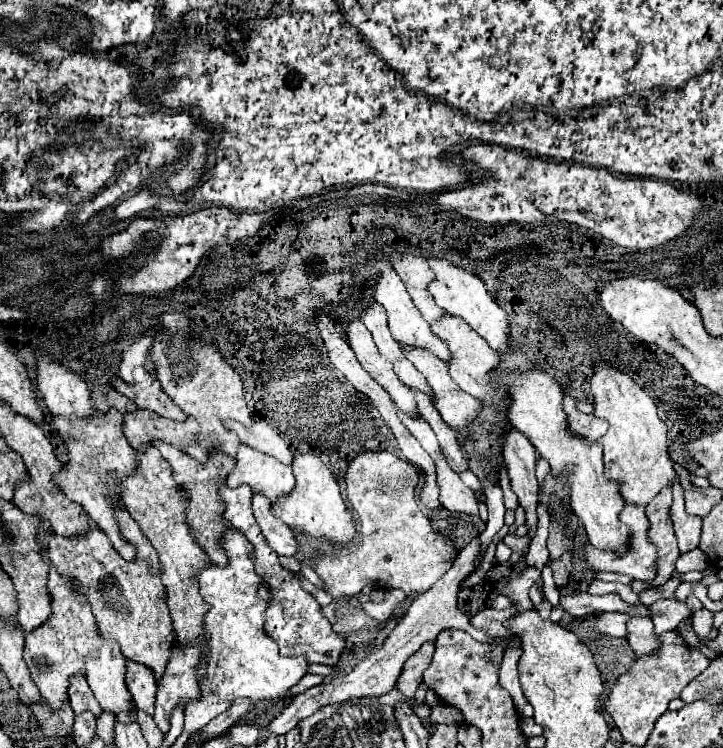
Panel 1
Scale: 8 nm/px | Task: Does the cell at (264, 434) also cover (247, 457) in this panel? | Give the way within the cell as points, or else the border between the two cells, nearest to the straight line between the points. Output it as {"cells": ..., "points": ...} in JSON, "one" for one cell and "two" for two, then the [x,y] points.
{"cells":"two","points":[[240,443],[243,443],[248,447],[254,448],[256,451],[264,452],[265,454],[274,456],[277,460],[280,460],[285,464],[292,465]]}

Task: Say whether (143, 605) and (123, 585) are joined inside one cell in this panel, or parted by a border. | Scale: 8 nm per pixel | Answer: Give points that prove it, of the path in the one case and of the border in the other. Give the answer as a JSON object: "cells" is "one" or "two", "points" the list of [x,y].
{"cells":"one","points":[[133,596]]}

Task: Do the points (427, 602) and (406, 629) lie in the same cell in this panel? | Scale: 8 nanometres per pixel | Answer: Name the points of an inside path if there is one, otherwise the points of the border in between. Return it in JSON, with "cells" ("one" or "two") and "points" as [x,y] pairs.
{"cells":"one","points":[[417,616]]}

